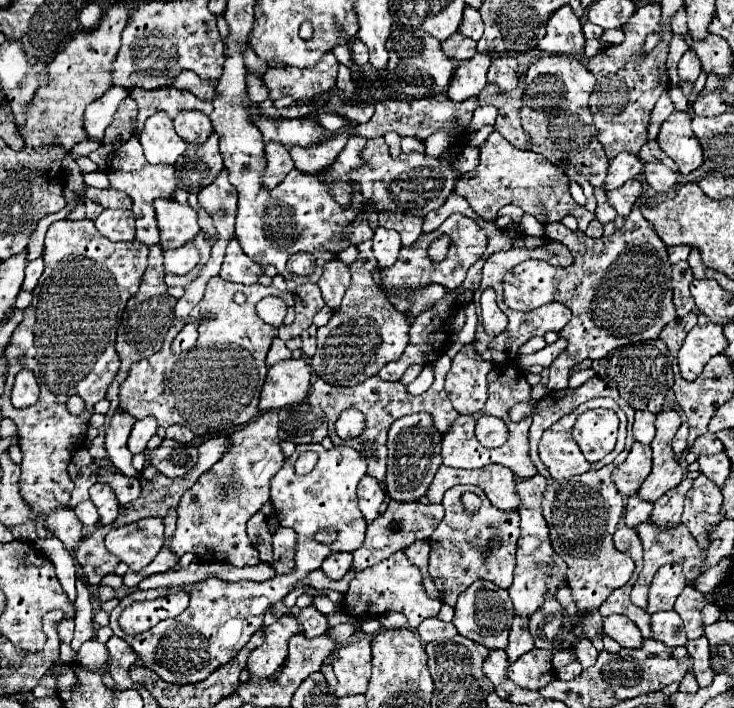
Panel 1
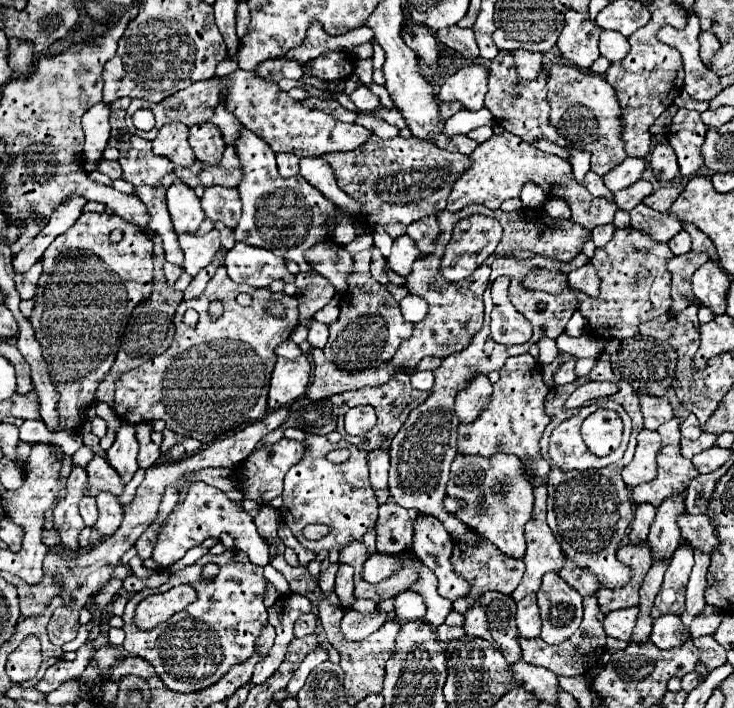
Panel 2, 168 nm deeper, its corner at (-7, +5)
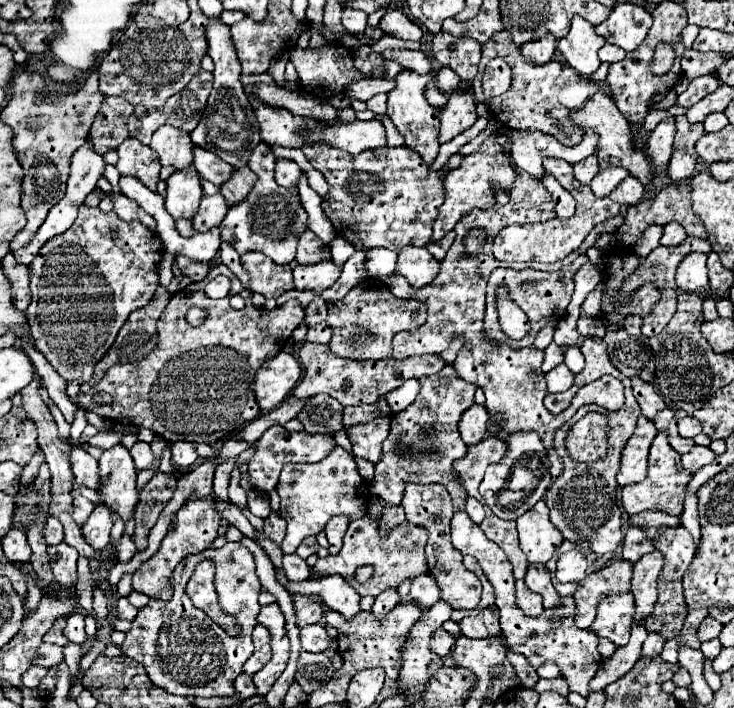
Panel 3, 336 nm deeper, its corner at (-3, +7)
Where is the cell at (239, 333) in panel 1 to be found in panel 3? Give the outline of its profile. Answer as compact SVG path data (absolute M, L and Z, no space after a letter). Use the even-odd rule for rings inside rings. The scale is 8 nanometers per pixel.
M215 264L203 282L193 282L187 288L173 294L163 316L159 318L159 324L157 324L159 342L157 342L155 350L137 364L111 366L107 370L105 378L95 384L95 388L93 388L95 392L91 392L91 394L97 396L97 394L105 392L113 398L113 402L111 404L97 404L95 402L91 406L91 412L99 414L103 418L109 418L111 422L117 422L117 424L135 424L135 426L149 428L169 442L187 440L187 442L203 442L203 444L219 442L225 436L237 432L241 428L241 424L257 418L261 408L255 400L255 388L253 388L255 374L271 356L277 356L279 350L283 350L283 346L291 338L291 332L303 320L303 308L297 300L289 300L275 310L255 308L251 302L251 296L253 296L251 290L243 288L241 280L225 264ZM219 274L227 276L231 280L231 290L225 298L213 300L205 294L203 288L211 278L219 276ZM233 294L241 294L245 298L247 304L243 310L233 310L229 306L229 298ZM191 306L201 306L207 310L205 322L197 328L191 328L191 324L185 318L185 314Z

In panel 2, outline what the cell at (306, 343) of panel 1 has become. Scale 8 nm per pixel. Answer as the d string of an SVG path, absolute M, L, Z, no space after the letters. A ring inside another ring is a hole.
M313 320L313 322L311 322L311 328L309 328L309 338L307 338L309 344L311 344L313 348L325 348L327 336L329 336L327 324L321 324L321 322Z

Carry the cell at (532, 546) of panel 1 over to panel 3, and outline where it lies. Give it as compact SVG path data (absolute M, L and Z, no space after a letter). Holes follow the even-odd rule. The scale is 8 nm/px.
M539 500L531 510L517 518L517 530L521 550L529 564L547 564L563 542L561 532L549 520L545 500Z

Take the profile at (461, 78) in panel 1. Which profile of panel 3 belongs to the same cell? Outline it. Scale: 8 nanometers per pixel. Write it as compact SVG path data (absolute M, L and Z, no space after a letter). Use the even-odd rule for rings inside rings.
M457 88L455 92L449 94L447 104L441 110L439 140L445 142L455 138L459 132L473 126L475 120L477 120L477 112L475 112L473 92L467 88Z

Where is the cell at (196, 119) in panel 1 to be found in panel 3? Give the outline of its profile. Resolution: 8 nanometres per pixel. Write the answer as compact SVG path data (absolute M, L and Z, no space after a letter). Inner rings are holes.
M201 146L193 148L193 164L195 164L197 172L201 174L201 178L213 182L215 186L223 184L223 180L227 180L227 176L231 176L231 172L233 172L231 164L219 160L219 156L215 156L213 152L209 152Z

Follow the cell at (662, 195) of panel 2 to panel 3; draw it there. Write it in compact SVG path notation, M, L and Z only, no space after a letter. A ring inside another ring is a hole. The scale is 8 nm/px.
M683 180L683 182L675 182L675 184L669 184L665 186L661 192L657 192L651 200L641 200L639 204L635 206L629 206L627 210L627 218L625 218L625 226L621 226L619 234L621 234L621 240L625 244L635 244L637 238L641 236L641 232L649 226L649 224L667 224L667 222L679 222L687 236L693 236L693 238L707 238L705 234L705 228L703 224L699 224L699 218L691 212L691 202L689 202L689 182Z

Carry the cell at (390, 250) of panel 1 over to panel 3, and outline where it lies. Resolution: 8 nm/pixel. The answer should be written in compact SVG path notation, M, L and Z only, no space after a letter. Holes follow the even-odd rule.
M403 246L397 258L397 274L407 278L413 288L429 284L439 272L439 262L425 250L417 246Z

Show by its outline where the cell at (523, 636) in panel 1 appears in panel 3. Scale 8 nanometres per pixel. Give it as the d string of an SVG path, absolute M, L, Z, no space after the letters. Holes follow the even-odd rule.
M517 580L517 584L515 584L515 588L517 588L517 606L523 610L523 614L527 614L527 616L539 616L541 612L543 612L543 606L541 606L541 596L539 594L535 594L535 592L531 592L527 586L525 586L525 582L523 580Z

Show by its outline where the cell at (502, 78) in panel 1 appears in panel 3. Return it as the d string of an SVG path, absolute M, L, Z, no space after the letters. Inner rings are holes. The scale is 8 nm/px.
M543 36L539 40L533 40L533 42L527 42L521 46L521 56L527 60L527 62L533 62L533 64L545 64L551 60L553 52L555 52L555 36Z

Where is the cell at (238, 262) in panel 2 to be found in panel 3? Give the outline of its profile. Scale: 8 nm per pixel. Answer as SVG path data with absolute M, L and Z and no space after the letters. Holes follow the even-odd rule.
M245 252L241 256L241 266L249 274L251 292L261 292L265 298L277 298L293 288L291 268L267 260L263 252Z

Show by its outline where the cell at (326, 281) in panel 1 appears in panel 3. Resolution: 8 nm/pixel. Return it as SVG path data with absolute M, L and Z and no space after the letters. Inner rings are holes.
M307 230L299 238L295 260L299 264L319 264L323 260L331 260L331 250L323 240L319 240L311 230Z

